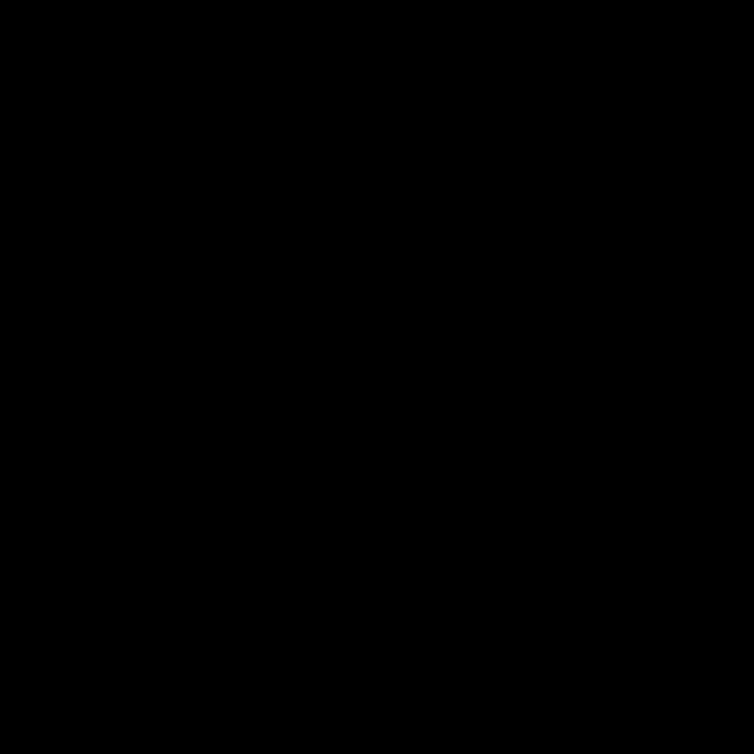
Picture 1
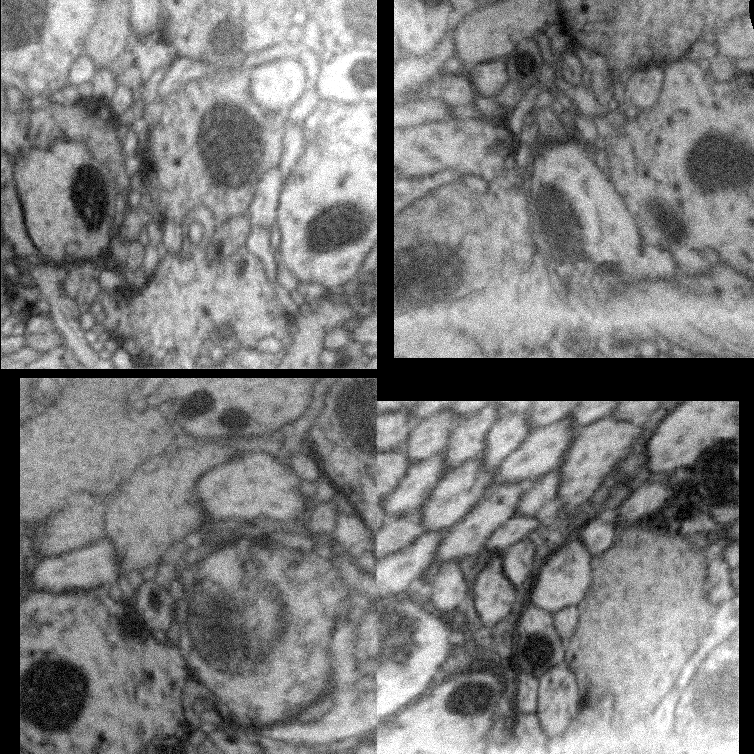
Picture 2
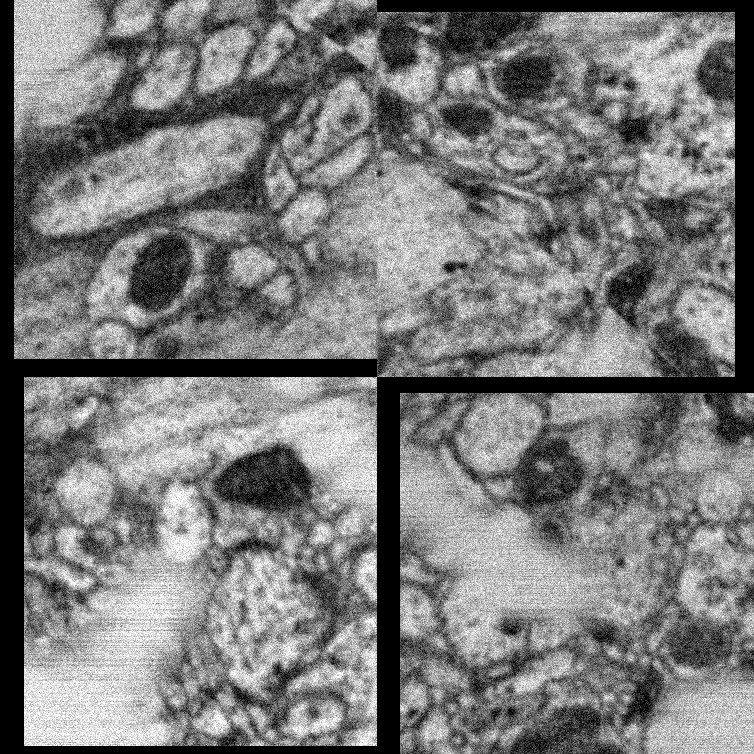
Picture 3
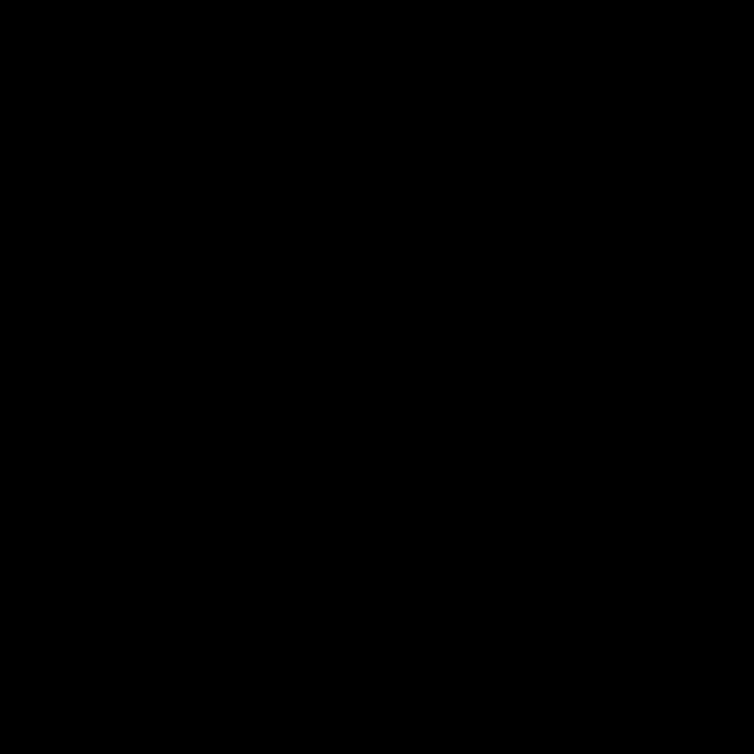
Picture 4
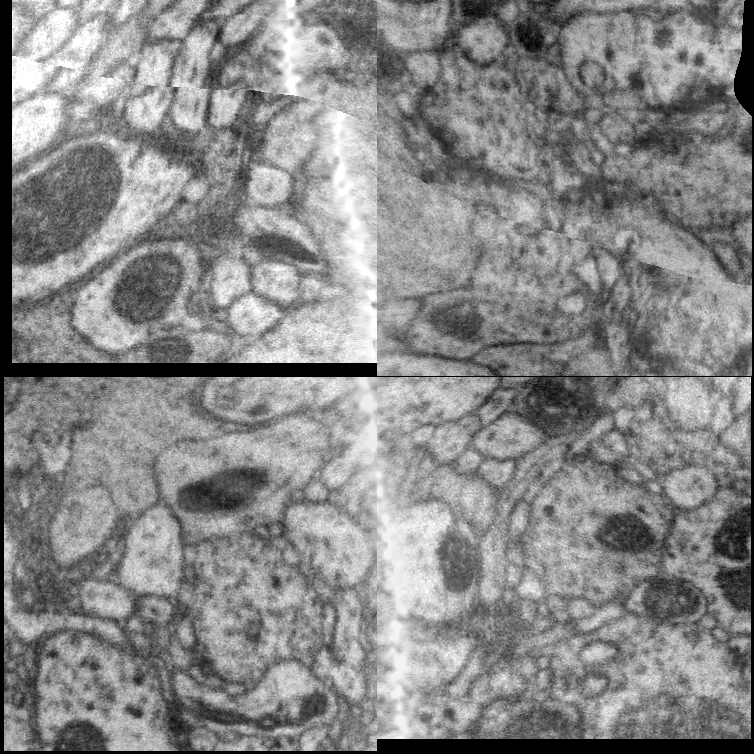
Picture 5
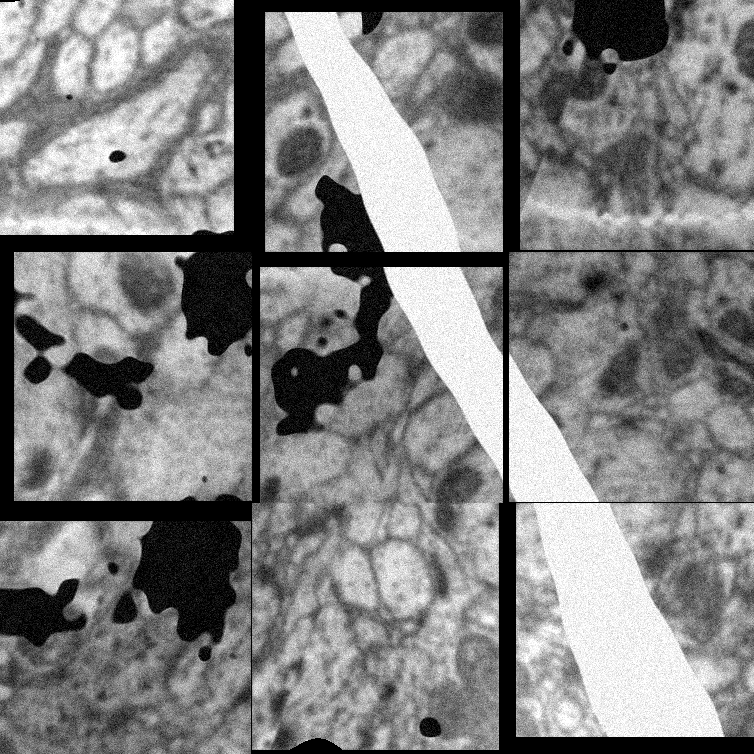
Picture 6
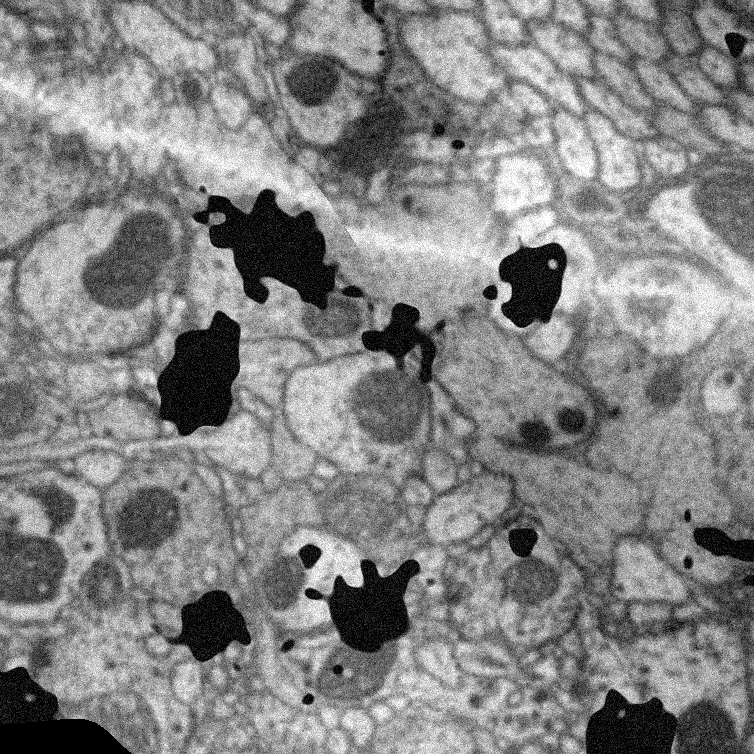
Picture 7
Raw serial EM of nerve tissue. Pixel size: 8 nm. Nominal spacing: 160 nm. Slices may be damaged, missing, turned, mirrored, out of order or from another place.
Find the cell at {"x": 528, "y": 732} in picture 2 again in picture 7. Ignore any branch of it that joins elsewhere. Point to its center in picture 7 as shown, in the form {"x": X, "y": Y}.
{"x": 552, "y": 336}

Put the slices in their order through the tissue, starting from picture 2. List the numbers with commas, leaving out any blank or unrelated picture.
2, 7, 5, 3, 6

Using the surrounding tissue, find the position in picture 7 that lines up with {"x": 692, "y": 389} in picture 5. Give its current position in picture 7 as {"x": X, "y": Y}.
{"x": 84, "y": 376}

